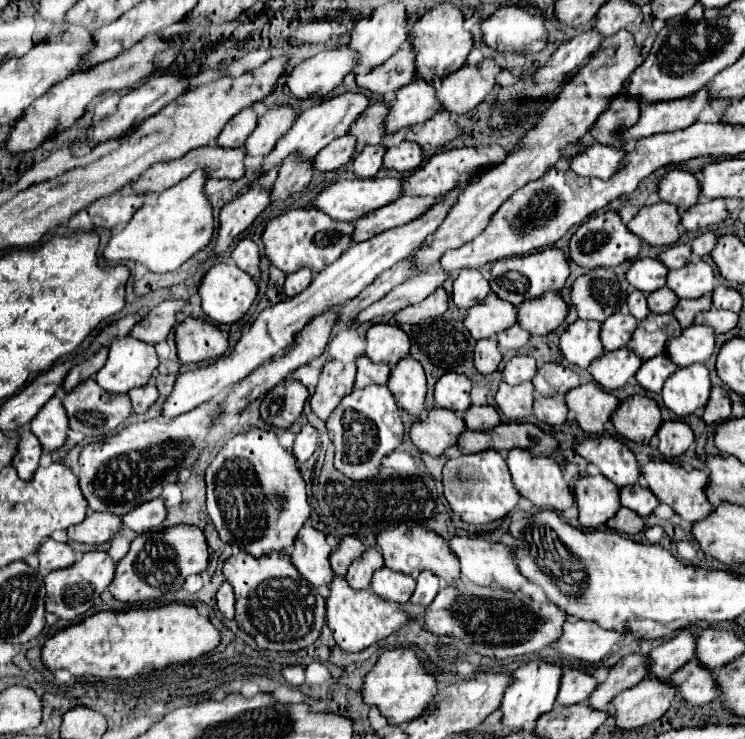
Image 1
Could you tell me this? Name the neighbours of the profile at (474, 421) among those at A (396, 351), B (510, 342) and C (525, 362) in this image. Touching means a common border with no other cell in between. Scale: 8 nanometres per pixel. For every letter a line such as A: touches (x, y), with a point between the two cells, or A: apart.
A: apart
B: apart
C: apart

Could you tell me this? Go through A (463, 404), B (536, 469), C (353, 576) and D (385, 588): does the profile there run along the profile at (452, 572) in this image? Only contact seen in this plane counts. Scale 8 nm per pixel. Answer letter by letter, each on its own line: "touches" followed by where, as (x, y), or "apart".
A: apart
B: apart
C: touches (381, 555)
D: touches (400, 572)

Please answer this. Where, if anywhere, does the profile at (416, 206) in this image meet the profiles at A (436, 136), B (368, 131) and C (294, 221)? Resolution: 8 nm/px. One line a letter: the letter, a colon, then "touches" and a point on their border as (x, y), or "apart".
A: apart
B: apart
C: touches (353, 233)

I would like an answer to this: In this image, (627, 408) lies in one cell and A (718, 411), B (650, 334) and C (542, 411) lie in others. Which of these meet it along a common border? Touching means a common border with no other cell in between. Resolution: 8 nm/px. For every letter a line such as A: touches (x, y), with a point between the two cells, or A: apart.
A: apart
B: apart
C: apart

